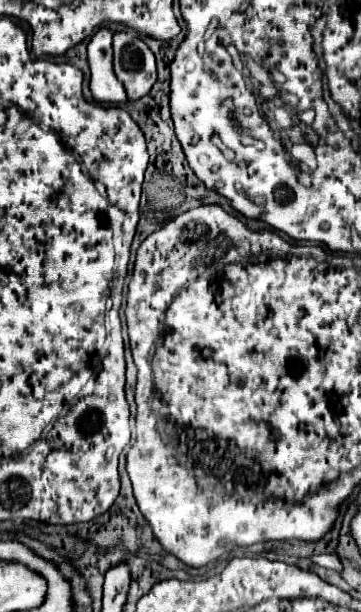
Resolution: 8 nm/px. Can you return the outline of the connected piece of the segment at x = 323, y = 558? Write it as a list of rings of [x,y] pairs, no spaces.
[[[318,554],[318,556],[312,556],[310,560],[312,560],[316,566],[322,566],[322,568],[326,568],[326,570],[336,570],[336,572],[342,570],[342,564],[340,564],[338,556],[334,556],[334,554]]]

